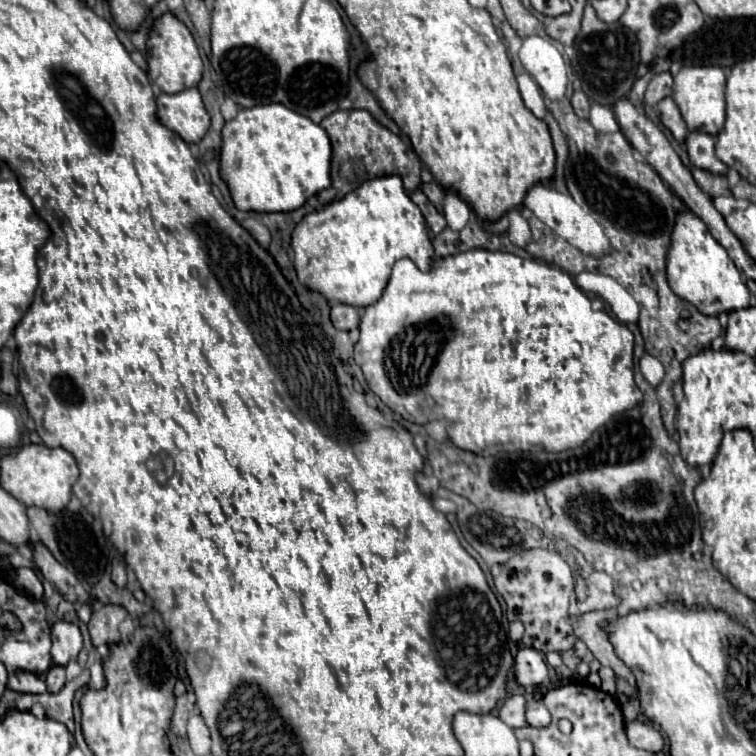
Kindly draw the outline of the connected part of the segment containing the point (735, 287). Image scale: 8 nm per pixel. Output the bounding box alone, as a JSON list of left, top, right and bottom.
[666,210,750,314]

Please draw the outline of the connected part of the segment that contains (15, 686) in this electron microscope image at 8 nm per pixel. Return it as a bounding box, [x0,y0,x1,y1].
[8,670,46,694]

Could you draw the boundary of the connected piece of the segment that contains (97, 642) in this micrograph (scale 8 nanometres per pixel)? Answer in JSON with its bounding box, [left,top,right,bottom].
[88,604,128,648]

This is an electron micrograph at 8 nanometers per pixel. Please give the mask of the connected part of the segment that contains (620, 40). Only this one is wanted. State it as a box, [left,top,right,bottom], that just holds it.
[572,2,640,108]

